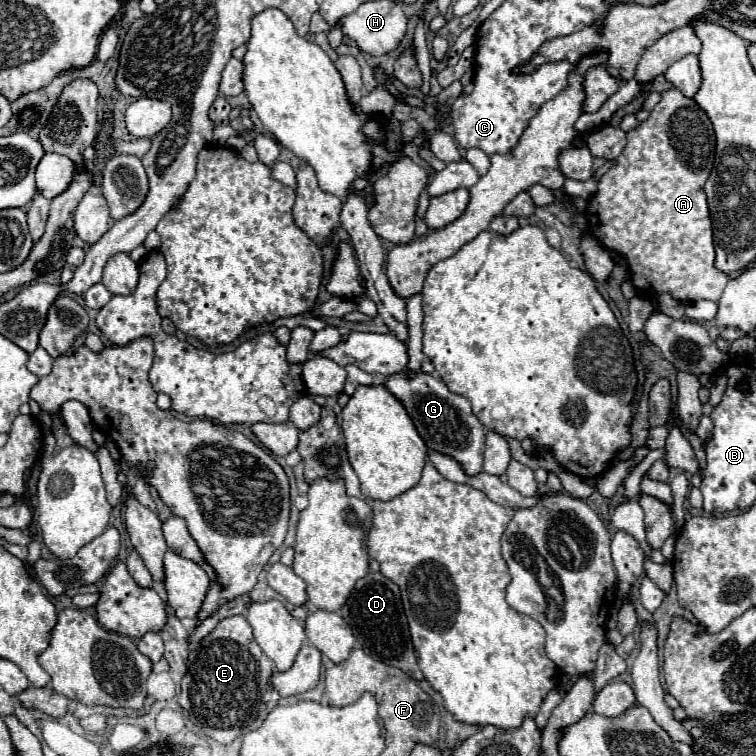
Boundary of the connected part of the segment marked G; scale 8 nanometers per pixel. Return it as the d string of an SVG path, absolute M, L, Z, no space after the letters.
M419 372L413 378L407 378L405 374L397 374L397 376L389 376L385 380L385 386L389 388L389 392L393 392L393 396L397 396L403 402L403 406L407 408L409 416L417 426L419 436L425 440L429 450L455 458L471 476L481 472L485 430L483 424L471 412L471 404L467 398L449 392L437 374Z

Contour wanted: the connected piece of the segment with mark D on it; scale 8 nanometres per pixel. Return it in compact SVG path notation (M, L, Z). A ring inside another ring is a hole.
M371 572L367 576L363 576L361 580L357 580L351 596L347 598L345 606L341 608L341 616L351 626L357 642L361 644L361 648L367 654L371 654L371 658L375 658L387 666L395 666L415 680L423 678L423 674L417 666L417 660L415 660L415 650L413 650L411 638L409 638L409 628L407 628L407 618L403 614L399 588L391 580L387 580L379 572L375 572L375 574Z

